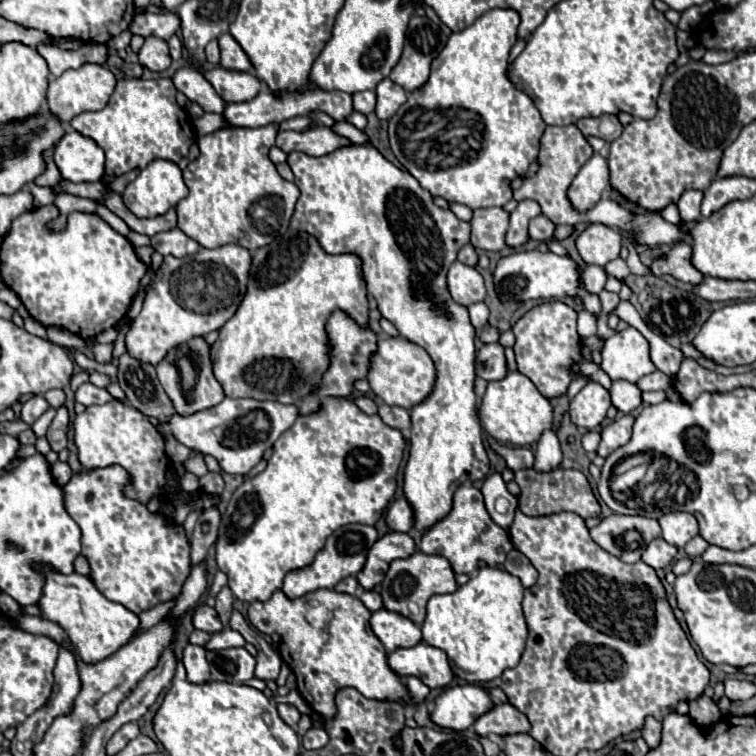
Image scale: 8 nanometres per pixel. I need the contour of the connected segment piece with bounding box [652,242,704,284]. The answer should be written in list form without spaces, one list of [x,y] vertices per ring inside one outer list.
[[[688,242],[676,244],[666,258],[654,260],[652,274],[654,276],[672,274],[674,278],[682,282],[690,282],[690,284],[700,284],[704,280],[704,274],[696,270],[692,264],[692,246]]]

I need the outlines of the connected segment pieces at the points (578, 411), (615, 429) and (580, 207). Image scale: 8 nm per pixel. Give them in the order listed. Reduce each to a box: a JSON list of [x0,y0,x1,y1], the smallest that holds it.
[[570,382,612,428],[598,414,634,458],[568,154,608,212]]

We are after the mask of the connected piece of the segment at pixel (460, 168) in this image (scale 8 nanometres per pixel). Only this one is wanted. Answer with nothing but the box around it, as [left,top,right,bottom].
[388,8,546,210]

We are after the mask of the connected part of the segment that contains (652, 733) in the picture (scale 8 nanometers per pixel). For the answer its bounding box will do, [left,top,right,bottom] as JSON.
[642,716,662,748]

